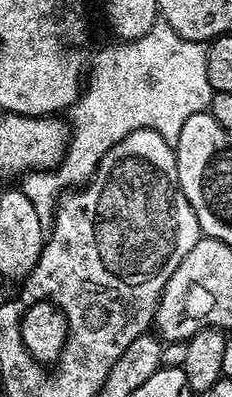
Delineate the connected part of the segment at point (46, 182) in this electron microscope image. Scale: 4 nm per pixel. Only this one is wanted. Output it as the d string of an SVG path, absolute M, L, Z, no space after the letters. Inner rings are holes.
M155 25L142 37L132 42L120 41L115 45L117 47L112 47L109 51L98 52L93 63L91 60L80 97L70 108L70 138L64 160L51 171L30 171L19 180L19 190L30 197L30 205L34 205L38 221L45 229L51 228L56 208L66 193L83 188L95 175L102 157L106 157L106 153L118 145L118 141L135 131L156 131L164 139L175 141L178 133L182 133L182 125L186 125L190 117L209 110L214 92L206 77L208 48L204 43L183 39L174 28L167 25Z

